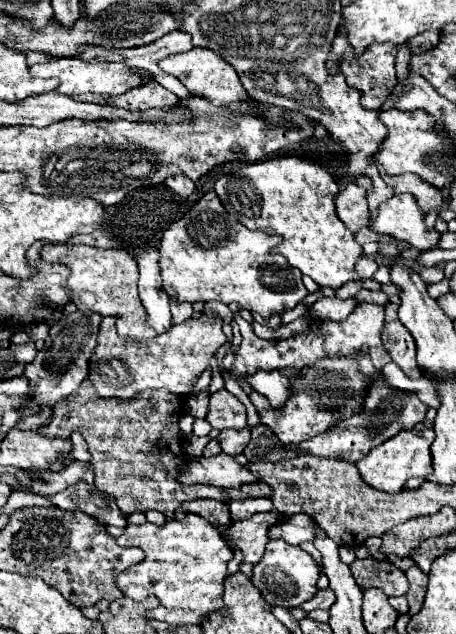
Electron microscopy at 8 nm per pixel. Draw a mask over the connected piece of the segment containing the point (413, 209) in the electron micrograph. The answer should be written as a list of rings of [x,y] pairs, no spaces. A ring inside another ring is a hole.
[[[400,193],[384,201],[378,217],[372,221],[372,229],[406,241],[420,251],[436,249],[440,241],[440,233],[434,227],[426,227],[424,211],[410,193]]]

